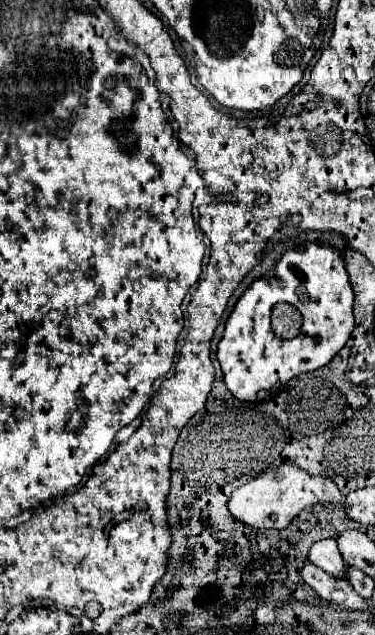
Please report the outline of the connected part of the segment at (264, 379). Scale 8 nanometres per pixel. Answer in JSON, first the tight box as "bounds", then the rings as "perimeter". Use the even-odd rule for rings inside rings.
{"bounds":[217,241,355,401],"perimeter":[[[307,241],[303,245],[297,245],[285,251],[277,259],[273,269],[275,269],[275,277],[271,281],[255,279],[253,285],[241,295],[241,299],[237,301],[235,309],[231,311],[227,319],[223,339],[219,341],[217,359],[223,369],[225,385],[231,391],[231,395],[241,401],[257,401],[257,391],[261,389],[275,395],[279,391],[279,385],[285,385],[295,375],[309,373],[309,371],[315,371],[327,365],[343,349],[343,345],[347,343],[353,331],[353,311],[351,309],[353,309],[355,293],[349,283],[349,275],[345,271],[345,261],[341,259],[341,251],[337,251],[335,247],[325,247],[323,243],[317,243],[317,241],[313,243]],[[279,301],[293,303],[303,315],[303,327],[295,339],[281,339],[271,329],[269,313],[271,313],[271,307]]]}

